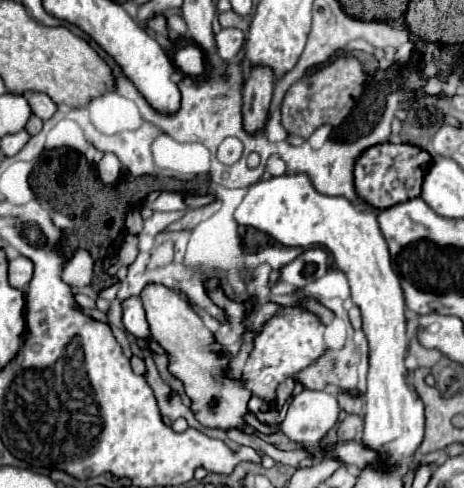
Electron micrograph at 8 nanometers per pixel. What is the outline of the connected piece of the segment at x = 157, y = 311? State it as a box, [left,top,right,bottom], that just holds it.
[141,284,251,430]

